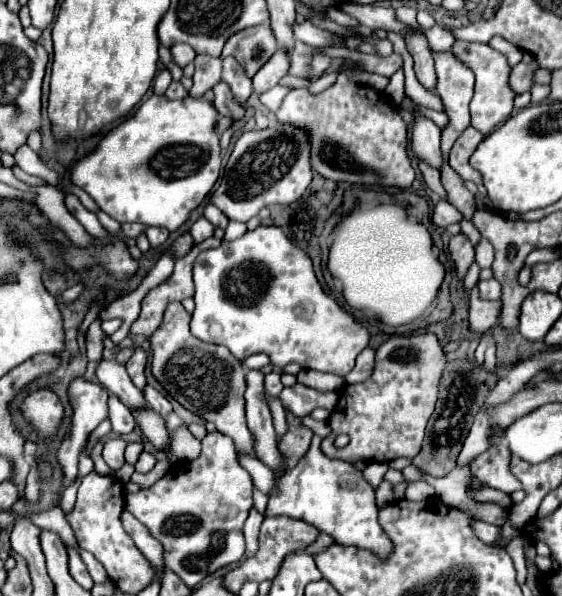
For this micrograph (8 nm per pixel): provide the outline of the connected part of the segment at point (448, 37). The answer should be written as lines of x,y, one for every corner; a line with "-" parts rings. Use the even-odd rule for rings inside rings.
435,24
432,28
424,30
423,32
430,47
437,52
451,49
456,41
454,34
439,24

